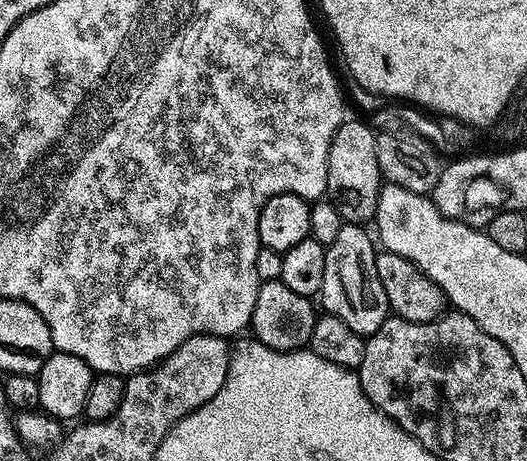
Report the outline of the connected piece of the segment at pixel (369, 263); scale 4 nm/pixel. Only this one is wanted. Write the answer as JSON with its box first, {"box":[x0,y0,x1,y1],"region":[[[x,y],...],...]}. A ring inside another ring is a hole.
{"box":[320,224,391,336],"region":[[[344,224],[340,228],[340,236],[336,236],[336,244],[326,247],[324,260],[324,284],[320,301],[325,313],[336,316],[352,328],[352,332],[369,336],[378,331],[380,324],[391,317],[388,296],[384,296],[384,284],[380,284],[380,276],[376,276],[376,242],[365,234],[358,224]]]}

